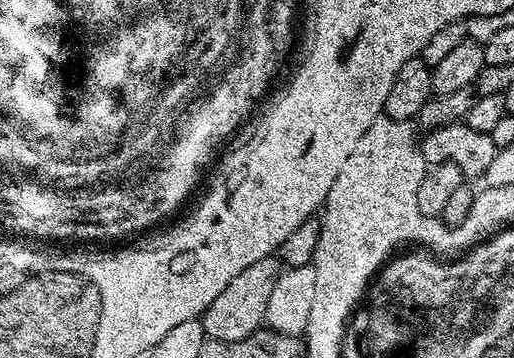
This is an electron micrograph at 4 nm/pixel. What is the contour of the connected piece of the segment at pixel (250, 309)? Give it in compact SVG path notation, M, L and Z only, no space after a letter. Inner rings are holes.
M278 256L263 257L233 277L201 316L205 334L213 340L235 342L253 335L266 320L271 292L281 272Z

